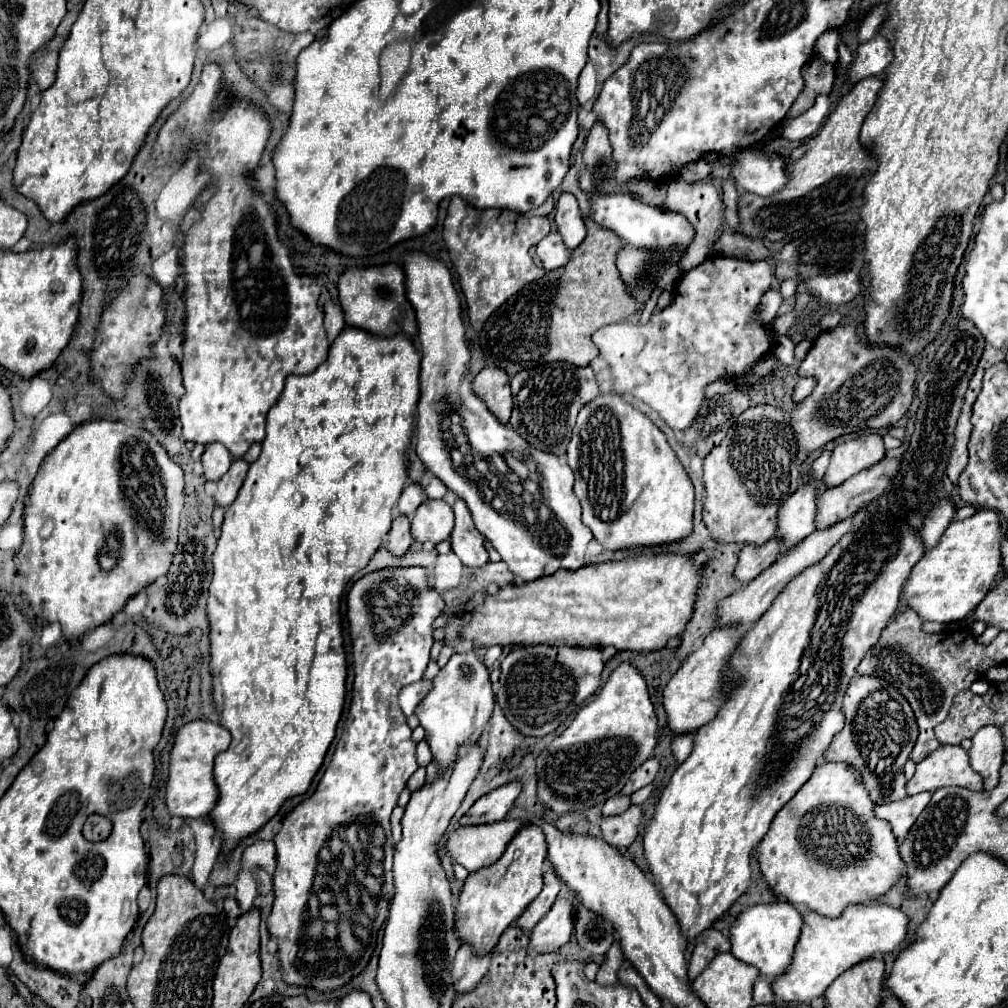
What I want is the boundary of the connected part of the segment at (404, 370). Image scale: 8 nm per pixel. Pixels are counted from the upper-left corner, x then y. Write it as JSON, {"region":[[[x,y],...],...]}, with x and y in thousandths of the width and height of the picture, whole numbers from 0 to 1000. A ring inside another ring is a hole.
{"region":[[[342,324],[330,338],[324,358],[318,360],[314,368],[307,372],[285,374],[277,398],[265,412],[265,436],[261,438],[261,447],[257,455],[247,463],[235,495],[223,507],[219,533],[211,549],[211,576],[205,594],[205,614],[207,614],[207,642],[209,642],[207,668],[211,678],[211,697],[217,707],[217,717],[229,725],[231,735],[227,743],[217,747],[213,753],[211,769],[215,777],[217,797],[213,797],[211,807],[203,809],[209,816],[213,816],[213,822],[219,824],[221,832],[219,848],[223,854],[227,852],[235,836],[255,826],[271,809],[275,809],[275,805],[281,801],[285,793],[305,787],[332,731],[332,723],[342,697],[342,678],[344,678],[344,650],[340,640],[340,622],[336,608],[338,592],[350,570],[362,564],[366,555],[380,541],[380,533],[386,529],[390,519],[390,503],[404,479],[404,445],[410,434],[412,404],[416,396],[416,358],[418,350],[404,332],[376,334],[364,328],[356,328],[352,324]],[[279,626],[285,626],[287,630],[287,640],[283,642],[281,652],[279,652]]]}

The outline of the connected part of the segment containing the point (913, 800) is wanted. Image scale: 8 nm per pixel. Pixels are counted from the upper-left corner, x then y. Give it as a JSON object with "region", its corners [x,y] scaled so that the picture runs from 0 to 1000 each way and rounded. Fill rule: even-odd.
{"region":[[[918,785],[914,789],[904,789],[904,791],[898,791],[894,795],[888,795],[888,797],[868,799],[866,805],[872,813],[878,813],[884,816],[886,828],[894,836],[898,832],[898,828],[902,826],[904,818],[908,816],[908,813],[912,811],[912,807],[920,801],[922,793],[924,793],[924,787]]]}

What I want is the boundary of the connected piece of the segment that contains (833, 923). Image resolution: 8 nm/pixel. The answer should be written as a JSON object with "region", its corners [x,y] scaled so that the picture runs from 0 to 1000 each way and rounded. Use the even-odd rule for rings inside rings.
{"region":[[[852,896],[840,900],[832,910],[818,910],[809,904],[801,904],[797,908],[797,922],[791,934],[791,943],[787,945],[787,955],[781,959],[779,967],[765,973],[767,985],[775,993],[803,995],[805,991],[814,989],[836,963],[844,961],[852,953],[888,943],[898,928],[898,906],[882,898]]]}

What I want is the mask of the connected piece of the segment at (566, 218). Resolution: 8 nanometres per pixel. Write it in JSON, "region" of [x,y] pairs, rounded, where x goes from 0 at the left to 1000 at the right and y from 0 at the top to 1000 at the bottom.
{"region":[[[559,191],[553,199],[553,207],[551,207],[551,221],[553,221],[553,229],[557,231],[561,245],[564,245],[564,249],[568,249],[570,245],[574,245],[580,237],[580,221],[578,221],[578,213],[574,209],[574,203],[570,199],[570,195],[566,191]]]}

